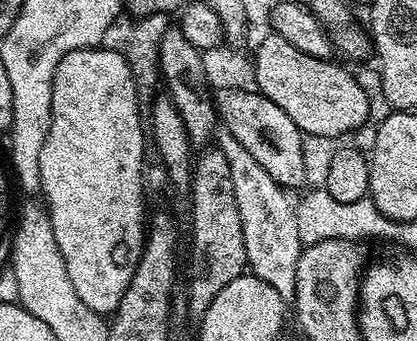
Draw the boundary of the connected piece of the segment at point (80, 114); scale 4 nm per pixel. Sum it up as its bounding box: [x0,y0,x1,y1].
[38,47,146,315]

